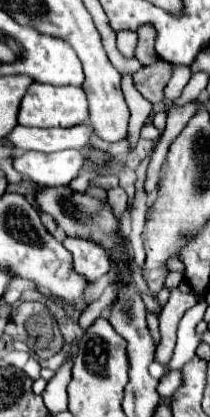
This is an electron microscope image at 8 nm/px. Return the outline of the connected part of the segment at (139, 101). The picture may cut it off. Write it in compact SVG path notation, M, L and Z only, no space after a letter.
M123 76L121 88L123 88L123 94L125 94L127 106L131 110L131 118L129 118L129 140L131 140L131 146L135 146L137 140L139 140L139 130L147 122L147 118L149 118L149 114L153 110L153 104L135 90L131 76Z

